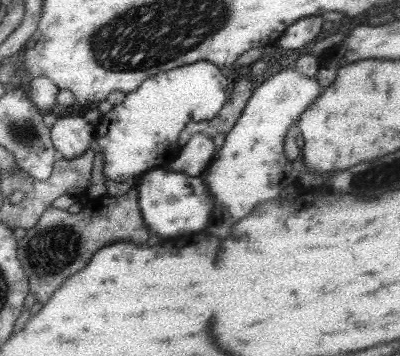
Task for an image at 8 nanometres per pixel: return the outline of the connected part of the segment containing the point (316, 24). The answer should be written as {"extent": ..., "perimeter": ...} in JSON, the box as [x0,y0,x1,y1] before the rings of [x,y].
{"extent":[275,17,322,52],"perimeter":[[[304,17],[290,25],[277,39],[275,45],[292,52],[302,52],[316,40],[320,33],[322,17]]]}

